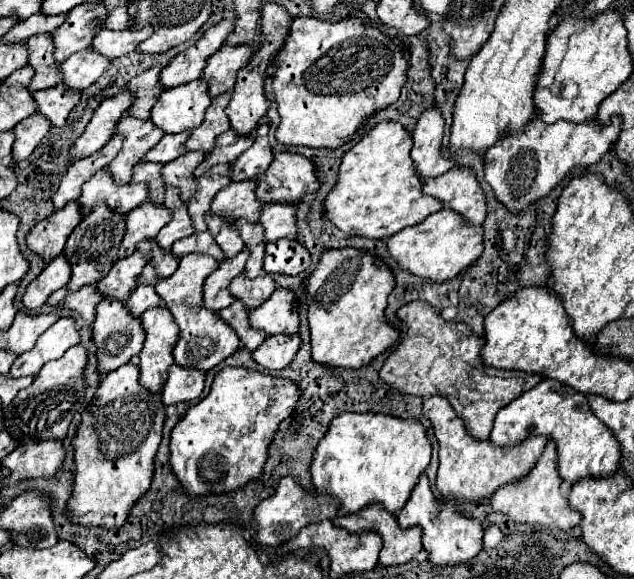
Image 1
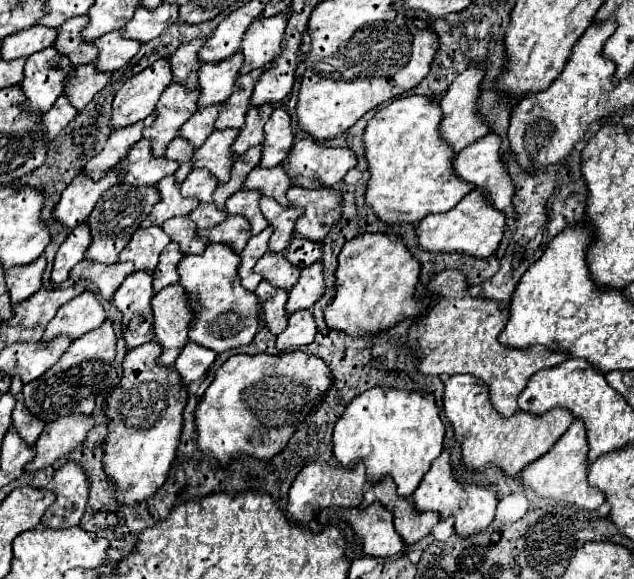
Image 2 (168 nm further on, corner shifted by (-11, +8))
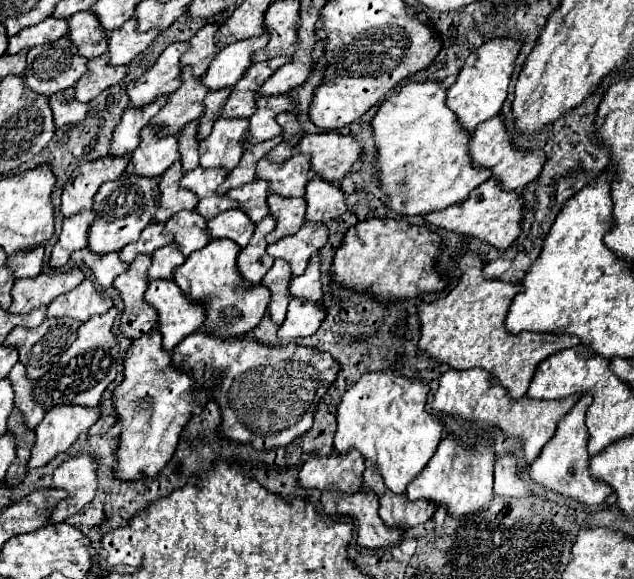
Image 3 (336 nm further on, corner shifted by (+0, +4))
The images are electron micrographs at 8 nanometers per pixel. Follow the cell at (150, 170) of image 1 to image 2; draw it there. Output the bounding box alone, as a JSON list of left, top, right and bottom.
[165,137,193,185]

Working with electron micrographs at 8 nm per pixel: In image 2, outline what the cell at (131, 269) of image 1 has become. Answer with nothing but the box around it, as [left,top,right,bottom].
[119,227,171,271]

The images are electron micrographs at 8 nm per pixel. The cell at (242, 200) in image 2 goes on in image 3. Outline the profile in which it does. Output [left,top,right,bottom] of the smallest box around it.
[228,181,270,223]

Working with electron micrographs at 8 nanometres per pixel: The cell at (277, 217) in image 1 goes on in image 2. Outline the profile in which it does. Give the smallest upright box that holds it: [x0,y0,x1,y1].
[287,187,341,241]

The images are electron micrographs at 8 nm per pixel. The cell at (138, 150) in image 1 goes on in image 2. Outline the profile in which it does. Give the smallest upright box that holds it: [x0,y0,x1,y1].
[143,83,197,157]

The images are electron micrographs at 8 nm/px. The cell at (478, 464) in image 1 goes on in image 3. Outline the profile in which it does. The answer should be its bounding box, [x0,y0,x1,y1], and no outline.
[432,369,580,465]

